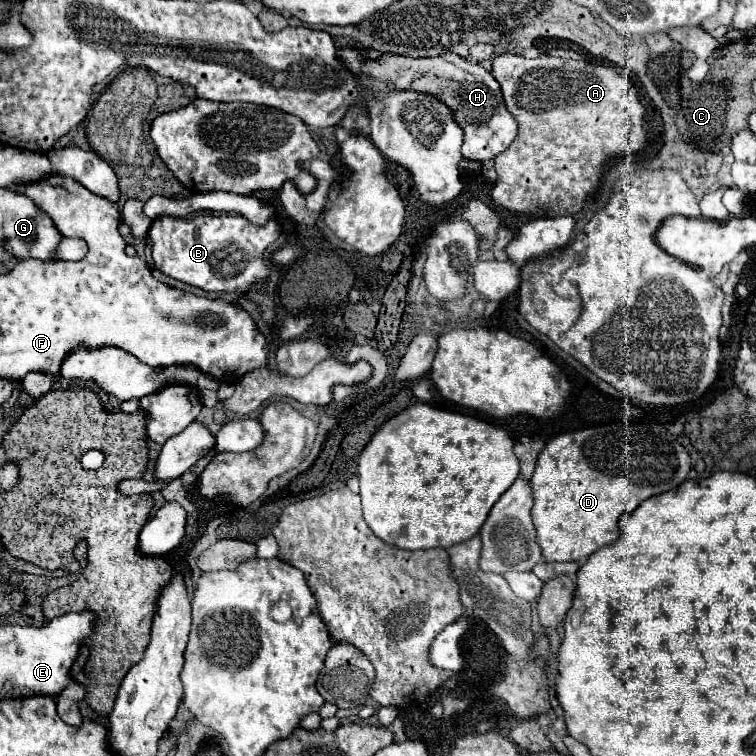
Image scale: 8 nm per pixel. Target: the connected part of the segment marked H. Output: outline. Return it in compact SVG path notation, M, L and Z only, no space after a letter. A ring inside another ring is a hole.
M343 47L339 49L339 61L351 73L381 79L393 89L413 89L439 97L439 101L443 101L451 109L451 113L455 113L455 121L459 121L459 127L465 133L461 147L465 159L495 159L511 145L517 135L517 123L505 107L501 87L493 73L455 53L445 53L439 57L407 57L383 53L377 59L369 59L359 49Z

